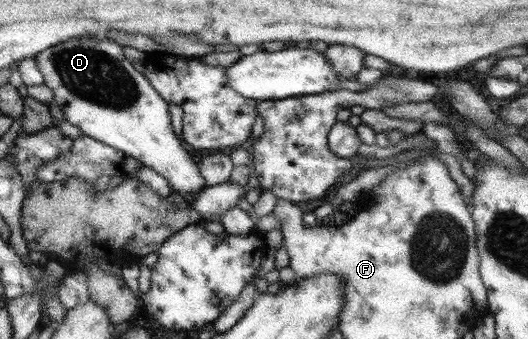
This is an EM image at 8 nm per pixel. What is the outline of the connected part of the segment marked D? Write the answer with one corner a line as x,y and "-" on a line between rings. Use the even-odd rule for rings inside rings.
91,37
71,38
45,49
40,54
35,54
33,58
45,77
44,84
53,91
54,101
63,111
65,119
71,125
79,127
83,136
114,147
126,153
128,158
135,158
143,165
151,167
167,179
173,192
183,196
197,197
201,190
207,187
204,177
201,177
193,151
177,138
171,127
169,104
158,95
155,88
151,86
151,82
141,72
135,70
133,64
125,58
123,46
108,38
100,40

